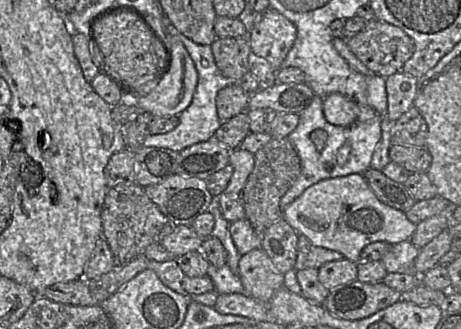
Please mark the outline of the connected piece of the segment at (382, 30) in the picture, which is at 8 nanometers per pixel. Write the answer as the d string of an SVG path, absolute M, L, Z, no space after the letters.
M377 18L346 42L356 58L383 78L400 71L415 51L413 39L401 28Z

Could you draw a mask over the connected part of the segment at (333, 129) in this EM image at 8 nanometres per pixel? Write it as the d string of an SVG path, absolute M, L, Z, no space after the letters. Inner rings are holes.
M315 94L310 104L299 113L299 123L296 128L289 134L289 136L287 136L298 152L301 160L302 171L295 184L282 197L280 201L281 209L283 210L286 206L298 198L307 188L318 183L319 181L344 177L352 174L363 174L366 170L368 170L370 168L373 152L382 136L381 123L382 117L375 113L375 115L370 117L370 120L365 120L365 122L360 118L360 116L358 116L356 122L350 126L344 127L330 124L325 119L323 113L323 98ZM316 129L324 130L328 135L325 146L320 151L317 149L315 143L311 140L310 137L310 134Z

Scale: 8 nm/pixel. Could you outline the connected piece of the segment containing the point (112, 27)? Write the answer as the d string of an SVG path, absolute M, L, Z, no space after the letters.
M117 12L104 17L94 26L94 43L99 46L104 58L105 70L117 78L123 87L141 96L149 94L160 82L160 74L165 63L165 51L162 44L149 31L145 23L135 14L129 12Z

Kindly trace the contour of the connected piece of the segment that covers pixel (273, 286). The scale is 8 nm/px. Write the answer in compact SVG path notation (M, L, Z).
M254 249L241 256L238 276L247 296L268 303L276 291L284 287L284 275L276 271L267 254Z

